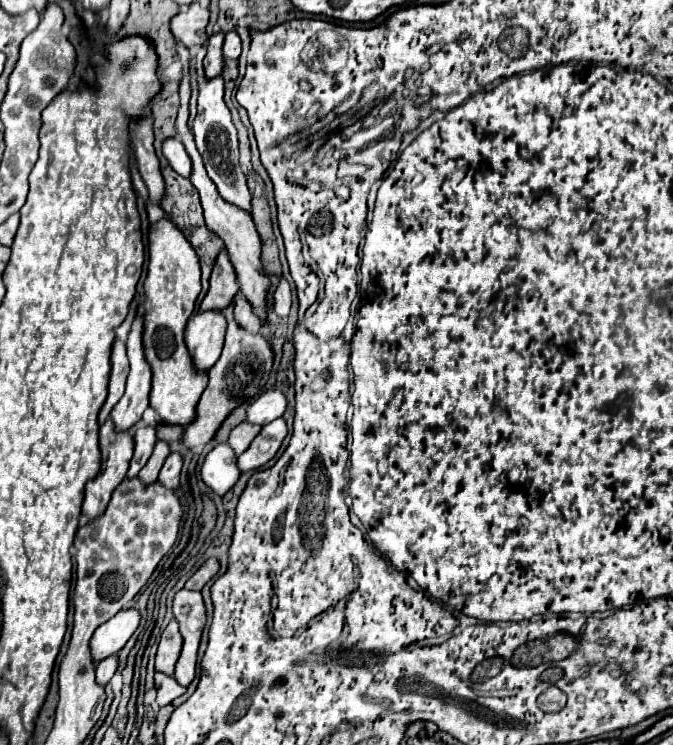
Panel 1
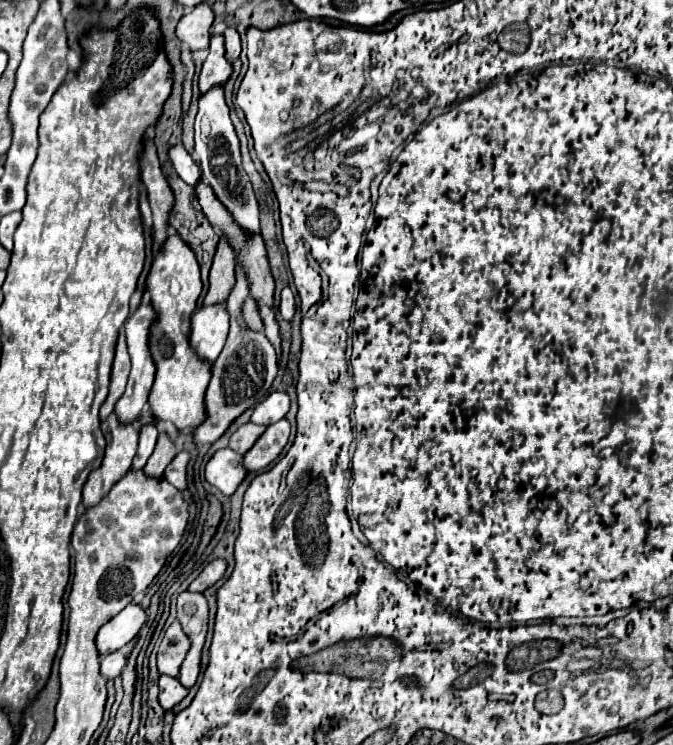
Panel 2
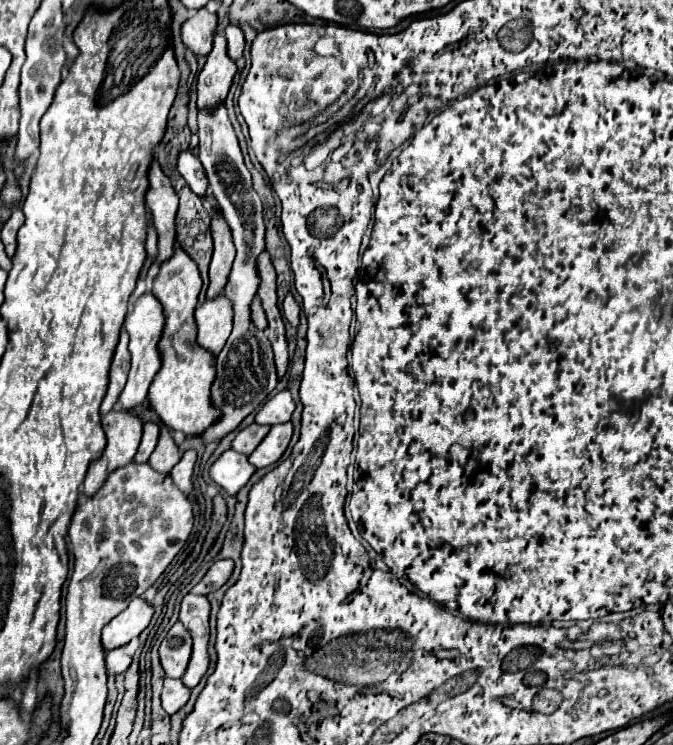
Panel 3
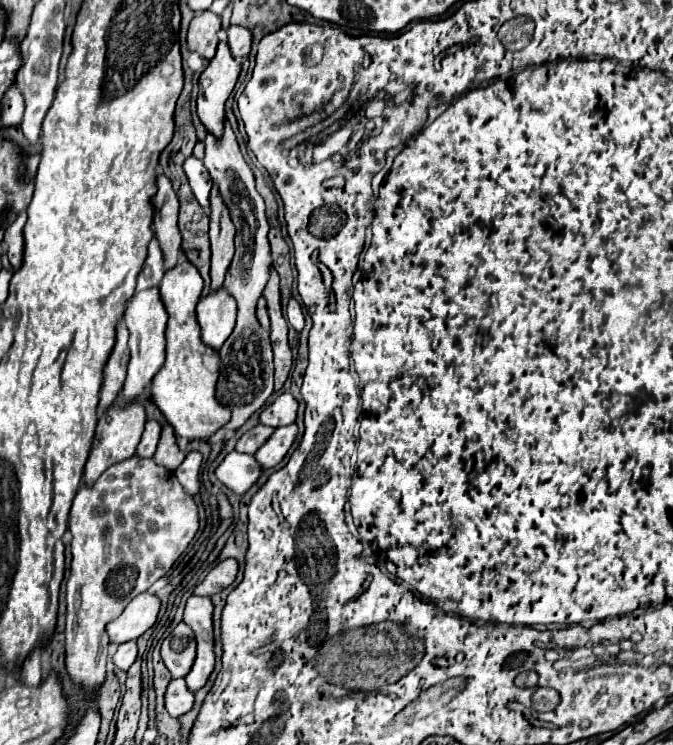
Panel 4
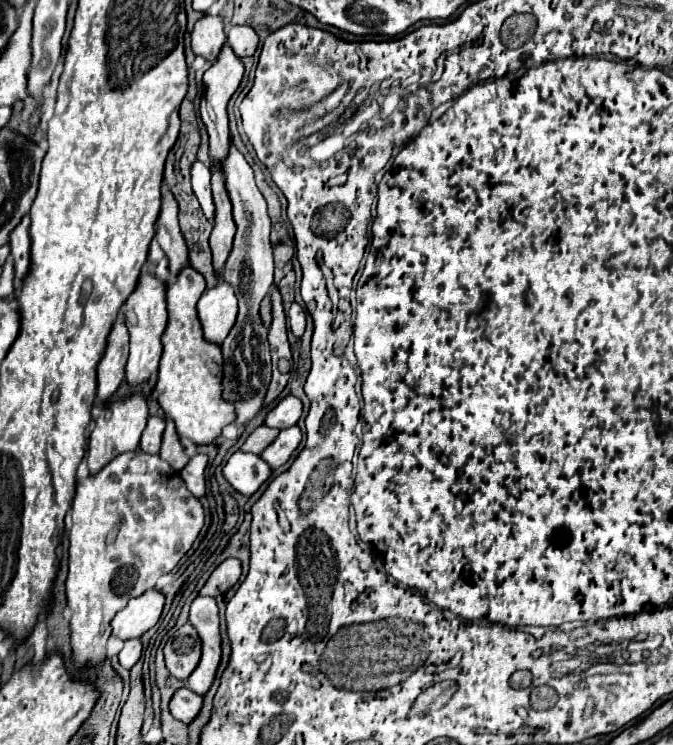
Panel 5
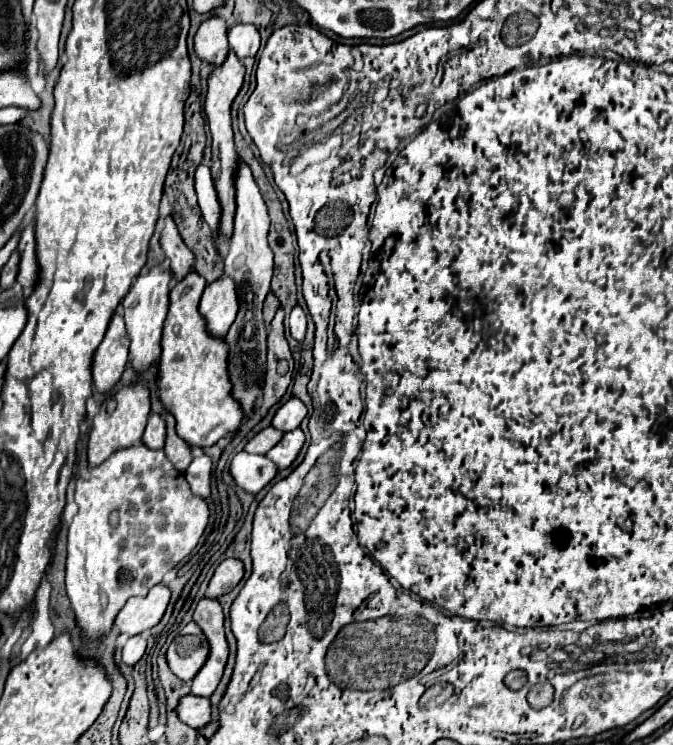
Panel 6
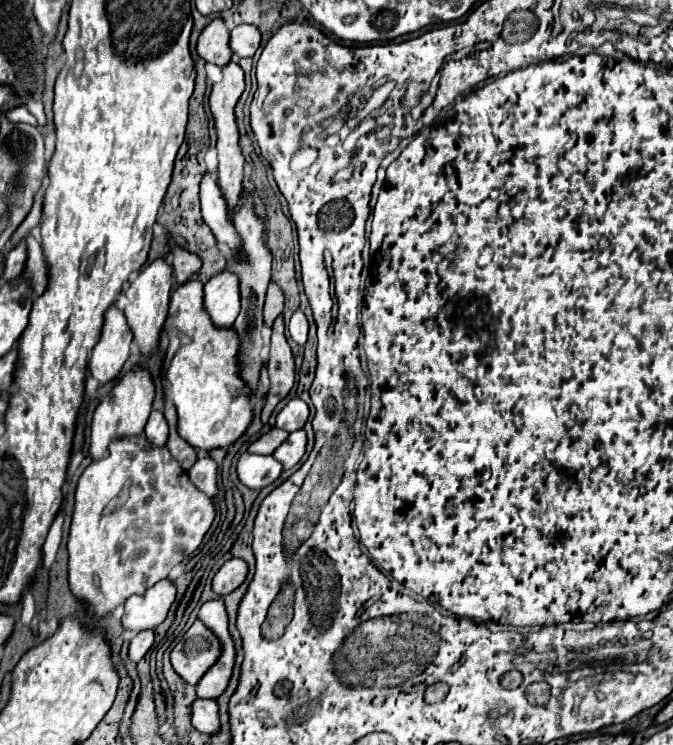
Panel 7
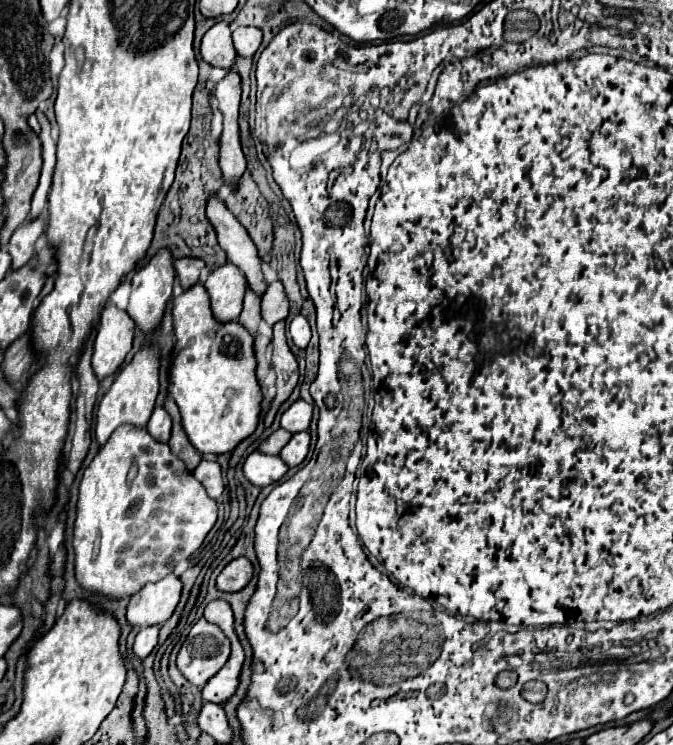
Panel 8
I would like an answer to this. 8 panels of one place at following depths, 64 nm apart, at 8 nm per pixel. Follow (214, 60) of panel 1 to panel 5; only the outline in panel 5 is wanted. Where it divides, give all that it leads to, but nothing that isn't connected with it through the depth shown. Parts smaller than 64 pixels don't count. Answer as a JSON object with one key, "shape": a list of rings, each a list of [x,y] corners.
{"shape":[[[228,44],[222,46],[220,56],[216,58],[216,62],[204,72],[204,96],[200,100],[200,118],[208,130],[210,136],[210,160],[216,166],[228,152],[228,144],[230,144],[230,130],[228,130],[228,114],[226,114],[226,104],[230,100],[230,96],[236,92],[236,88],[240,86],[240,80],[244,76],[244,66],[242,62],[234,56],[232,48]]]}

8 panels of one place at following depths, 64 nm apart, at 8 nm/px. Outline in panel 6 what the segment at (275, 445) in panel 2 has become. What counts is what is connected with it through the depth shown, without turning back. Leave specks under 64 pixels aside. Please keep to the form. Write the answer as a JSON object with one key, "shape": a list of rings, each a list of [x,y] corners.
{"shape":[[[296,428],[292,432],[286,432],[280,444],[276,444],[276,448],[272,448],[272,452],[266,454],[266,458],[272,460],[278,468],[288,468],[296,460],[302,444],[304,444],[304,432]]]}

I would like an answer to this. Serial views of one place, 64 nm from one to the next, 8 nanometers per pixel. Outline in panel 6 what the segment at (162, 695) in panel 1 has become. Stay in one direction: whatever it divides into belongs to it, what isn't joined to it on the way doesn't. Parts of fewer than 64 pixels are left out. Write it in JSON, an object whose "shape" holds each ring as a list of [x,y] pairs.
{"shape":[[[186,694],[178,700],[176,714],[180,716],[180,720],[184,724],[188,724],[192,728],[200,728],[200,726],[208,724],[208,720],[210,720],[210,700],[194,696],[194,694]]]}

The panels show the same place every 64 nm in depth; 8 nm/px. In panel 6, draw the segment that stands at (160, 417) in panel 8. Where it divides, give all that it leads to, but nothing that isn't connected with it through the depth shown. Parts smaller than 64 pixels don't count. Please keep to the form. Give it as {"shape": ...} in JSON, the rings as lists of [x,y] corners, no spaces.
{"shape":[[[150,414],[148,418],[148,426],[144,430],[142,442],[152,448],[152,450],[160,450],[164,446],[164,436],[166,436],[166,424],[158,414]]]}

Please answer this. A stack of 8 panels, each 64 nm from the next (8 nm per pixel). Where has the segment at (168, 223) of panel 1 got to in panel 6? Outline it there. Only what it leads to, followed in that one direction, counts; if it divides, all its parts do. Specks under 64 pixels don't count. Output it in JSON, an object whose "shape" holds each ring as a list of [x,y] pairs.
{"shape":[[[190,272],[170,290],[170,310],[162,334],[162,356],[158,372],[158,394],[162,404],[176,418],[176,432],[192,446],[214,446],[228,430],[236,430],[242,420],[240,404],[230,396],[226,370],[228,346],[206,332],[198,302],[204,292],[204,278]]]}

